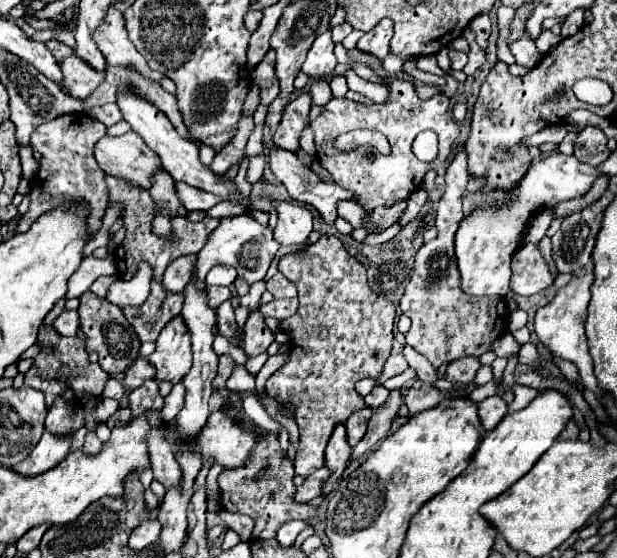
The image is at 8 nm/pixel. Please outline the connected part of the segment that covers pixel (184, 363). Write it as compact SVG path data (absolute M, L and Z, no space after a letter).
M181 316L171 318L157 338L155 352L147 358L157 374L157 380L177 382L181 380L191 366L191 346L189 332L185 330L185 320Z

